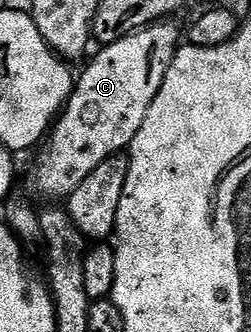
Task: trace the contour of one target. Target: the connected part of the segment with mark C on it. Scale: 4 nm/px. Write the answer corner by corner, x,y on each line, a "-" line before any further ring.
173,22
149,24
138,32
104,45
100,49
101,53
79,72
69,101
65,103
59,119
51,129
47,140
49,148
40,149
42,152
37,160
37,188
43,195
68,198
83,182
83,178
87,178
87,174
91,174
91,170
99,166
99,162
124,153
132,145
135,134
139,134
139,126
143,126
143,118
147,118
147,110
151,110
151,102
155,102
155,94
159,94
159,86
163,86
163,78
167,78
167,70
182,40
182,29
180,32

